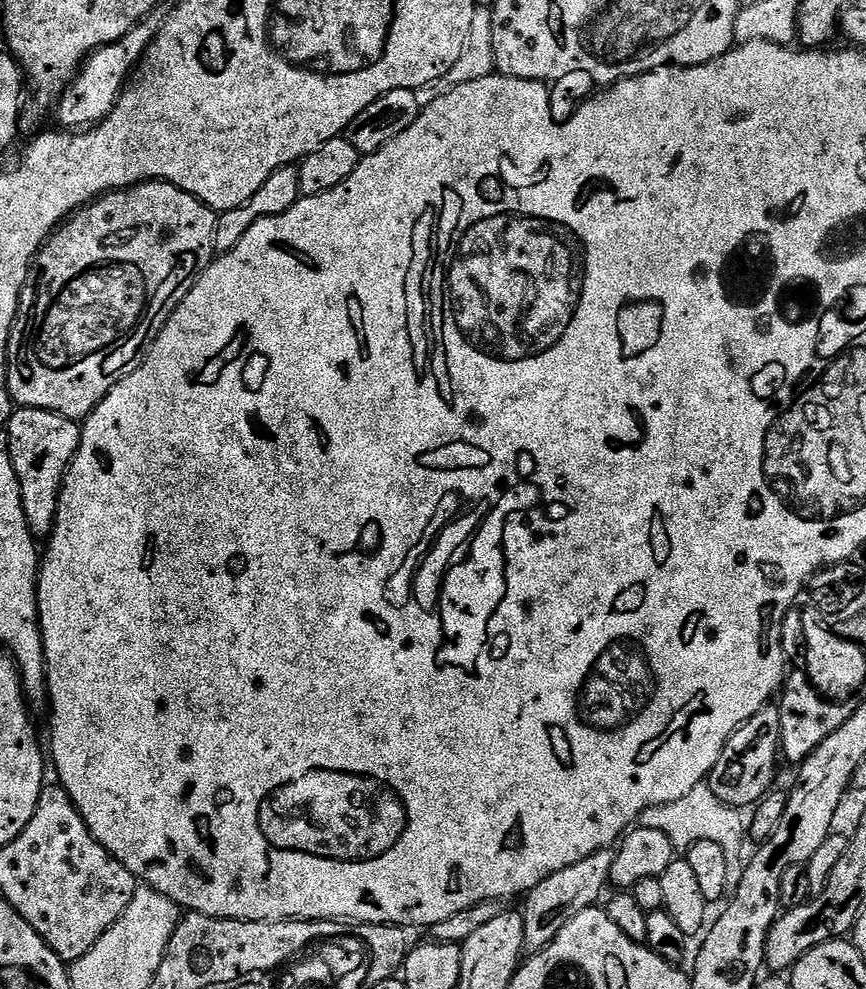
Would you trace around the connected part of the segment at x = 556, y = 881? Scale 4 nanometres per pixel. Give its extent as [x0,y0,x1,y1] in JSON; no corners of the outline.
[522,848,616,954]

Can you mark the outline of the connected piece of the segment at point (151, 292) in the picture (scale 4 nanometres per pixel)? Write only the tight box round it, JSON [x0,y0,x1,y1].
[8,180,218,421]

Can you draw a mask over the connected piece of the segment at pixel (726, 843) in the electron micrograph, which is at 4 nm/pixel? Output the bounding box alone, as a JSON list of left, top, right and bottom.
[639,783,746,895]

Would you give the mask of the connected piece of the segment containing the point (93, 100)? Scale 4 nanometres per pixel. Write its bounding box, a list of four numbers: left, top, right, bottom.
[58,22,154,130]

